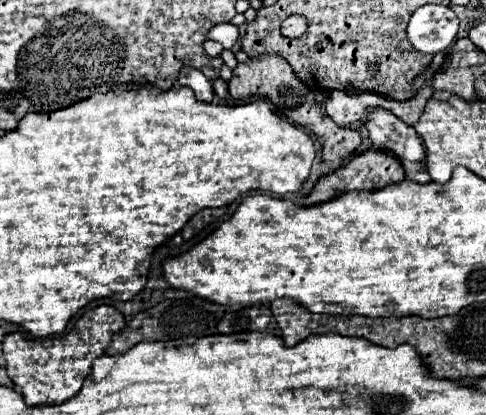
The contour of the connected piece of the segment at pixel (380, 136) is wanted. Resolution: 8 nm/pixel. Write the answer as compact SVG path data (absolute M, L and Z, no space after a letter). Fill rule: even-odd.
M375 108L365 122L369 130L369 138L375 150L391 152L403 166L405 176L413 182L431 182L425 164L425 152L421 142L409 140L411 136L419 136L413 126L407 126L403 120L393 116L387 110Z

